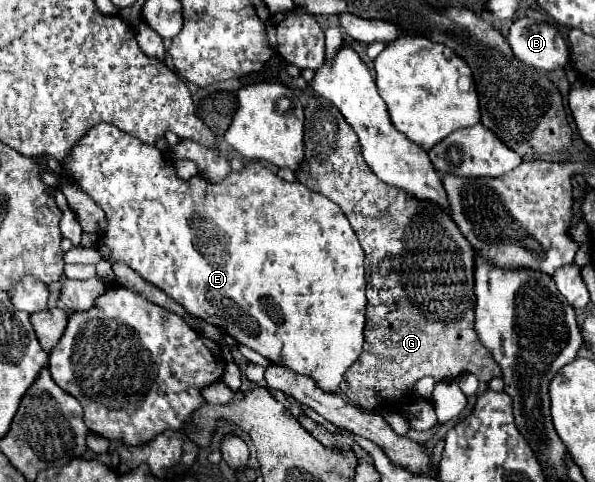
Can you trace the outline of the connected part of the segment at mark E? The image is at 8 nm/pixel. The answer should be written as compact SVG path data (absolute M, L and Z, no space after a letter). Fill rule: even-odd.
M95 125L89 129L77 145L69 151L61 167L69 173L71 181L75 181L91 199L97 201L97 205L103 209L107 217L107 227L103 233L99 233L97 251L101 257L107 257L111 263L125 263L133 271L137 271L145 281L159 287L165 295L175 299L187 313L219 325L227 329L231 337L235 337L241 345L247 345L249 349L261 353L275 365L283 365L291 369L293 373L307 375L315 381L315 385L325 393L337 393L339 383L343 381L345 371L359 359L363 349L363 327L365 327L365 273L363 273L363 249L355 237L355 231L351 229L349 221L343 217L341 209L329 201L327 197L309 191L301 183L287 183L281 177L277 177L273 171L269 171L263 163L251 161L241 173L231 173L221 183L211 183L203 179L201 175L191 177L189 181L183 181L177 177L177 169L171 161L165 159L165 155L155 145L145 145L137 137L117 129L115 125Z

